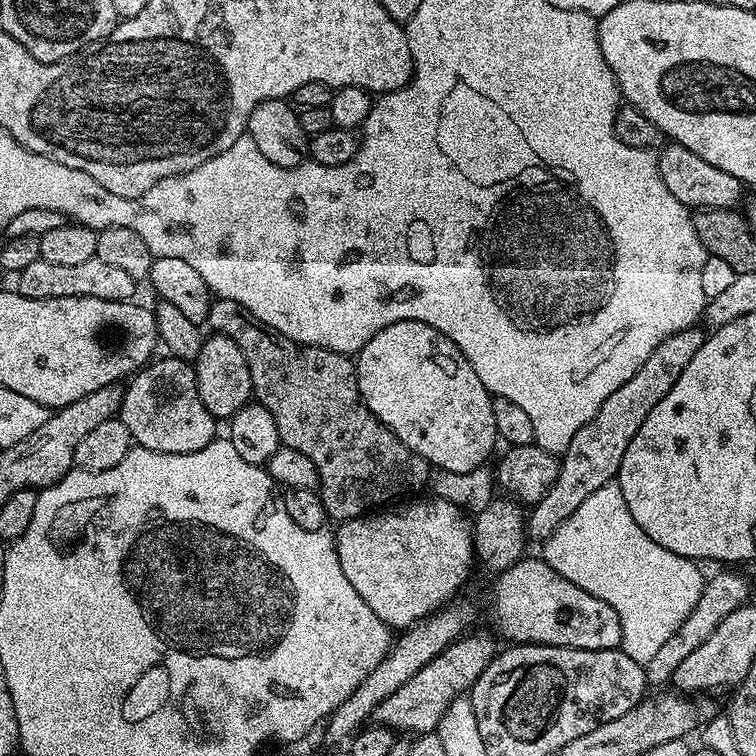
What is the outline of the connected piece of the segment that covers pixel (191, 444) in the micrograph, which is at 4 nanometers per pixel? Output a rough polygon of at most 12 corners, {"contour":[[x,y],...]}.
{"contour":[[167,354],[127,381],[118,418],[139,447],[217,439],[195,367]]}

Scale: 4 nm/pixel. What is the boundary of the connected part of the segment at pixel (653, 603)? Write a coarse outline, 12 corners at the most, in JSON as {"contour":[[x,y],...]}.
{"contour":[[594,490],[542,558],[602,598],[645,665],[686,622],[705,573]]}

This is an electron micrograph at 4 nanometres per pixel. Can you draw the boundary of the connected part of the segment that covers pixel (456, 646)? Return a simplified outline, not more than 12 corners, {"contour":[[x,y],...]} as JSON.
{"contour":[[461,636],[376,708],[397,734],[437,731],[496,657]]}

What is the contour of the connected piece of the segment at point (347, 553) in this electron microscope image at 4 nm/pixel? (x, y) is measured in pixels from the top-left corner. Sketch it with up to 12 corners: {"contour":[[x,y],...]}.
{"contour":[[416,500],[334,532],[350,586],[392,630],[461,595],[472,524]]}

